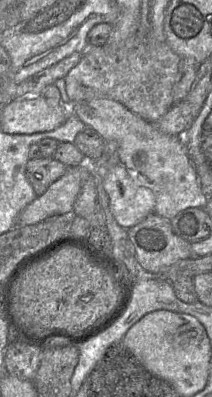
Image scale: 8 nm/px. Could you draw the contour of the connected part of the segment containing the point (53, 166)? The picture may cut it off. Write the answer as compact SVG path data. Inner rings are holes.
M54 158L29 159L26 164L26 176L36 195L40 196L66 173L67 168Z

